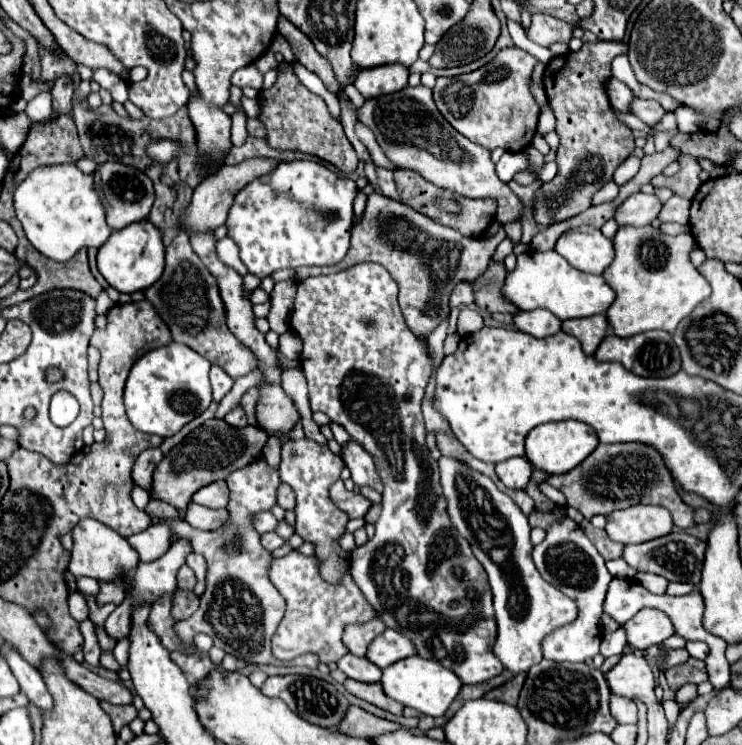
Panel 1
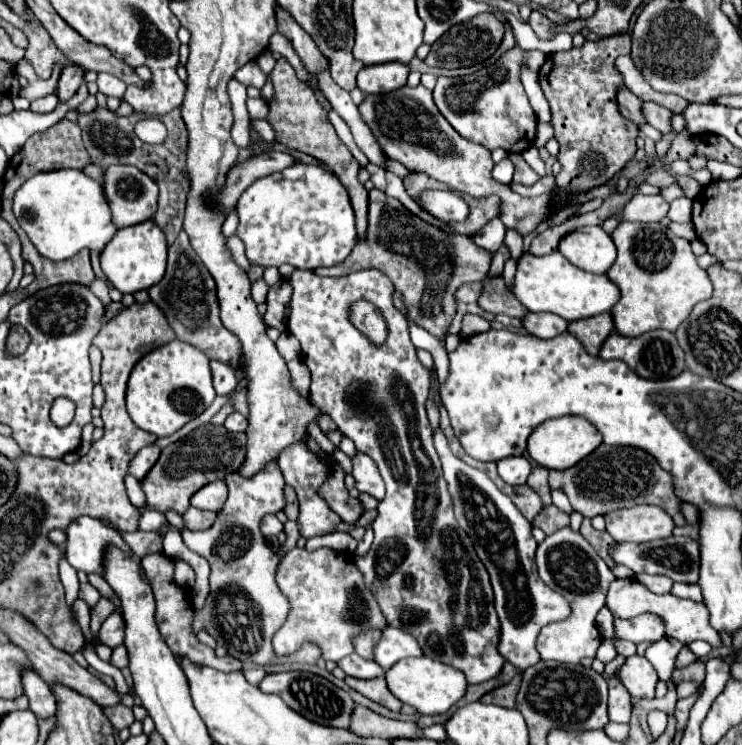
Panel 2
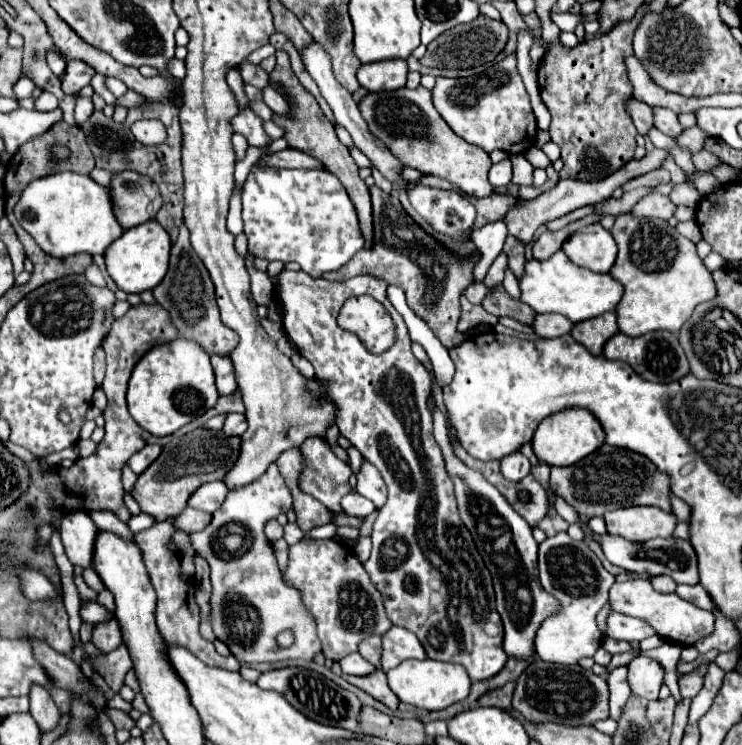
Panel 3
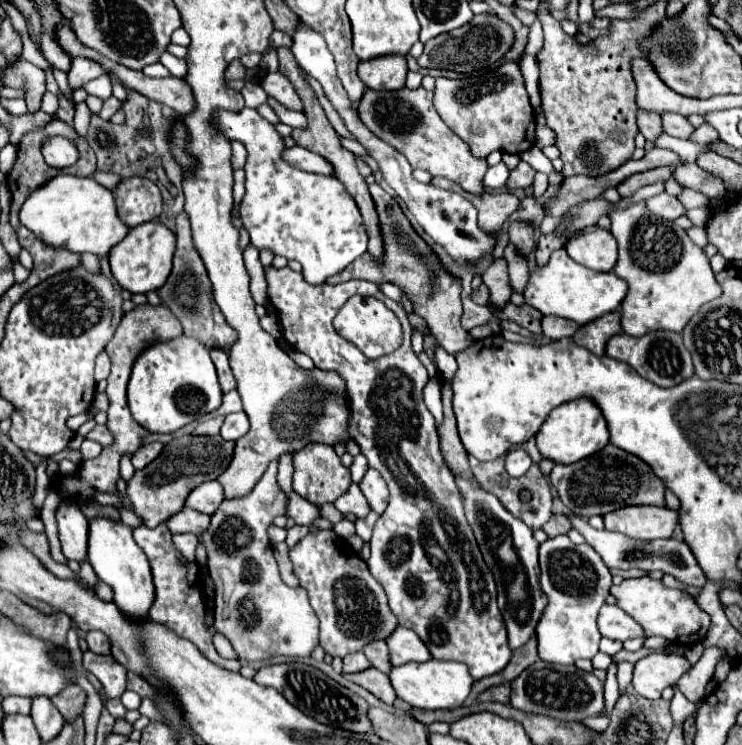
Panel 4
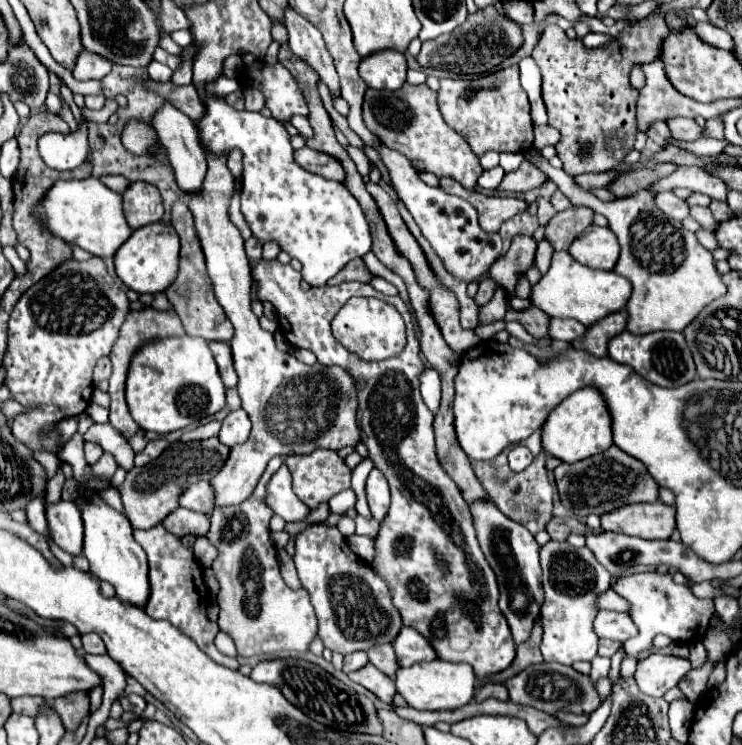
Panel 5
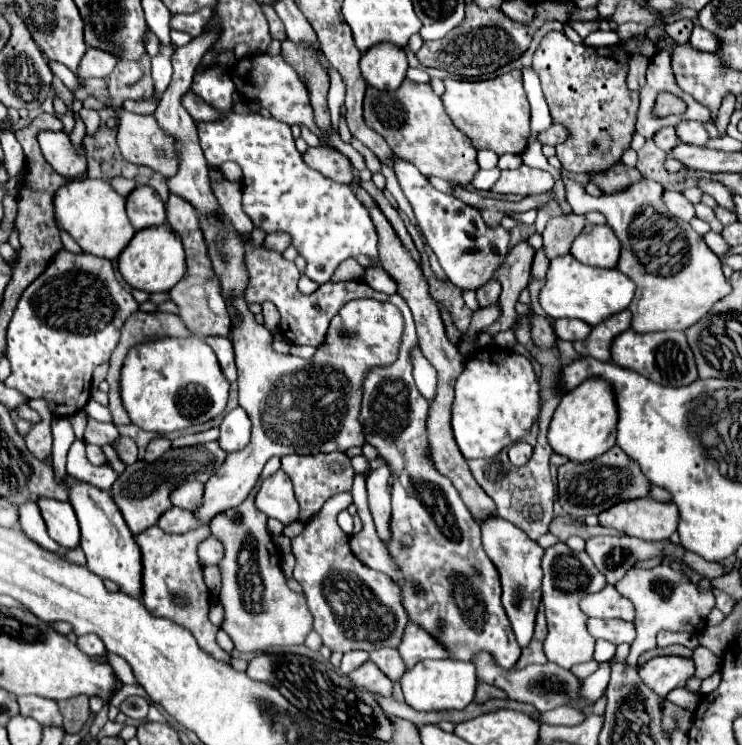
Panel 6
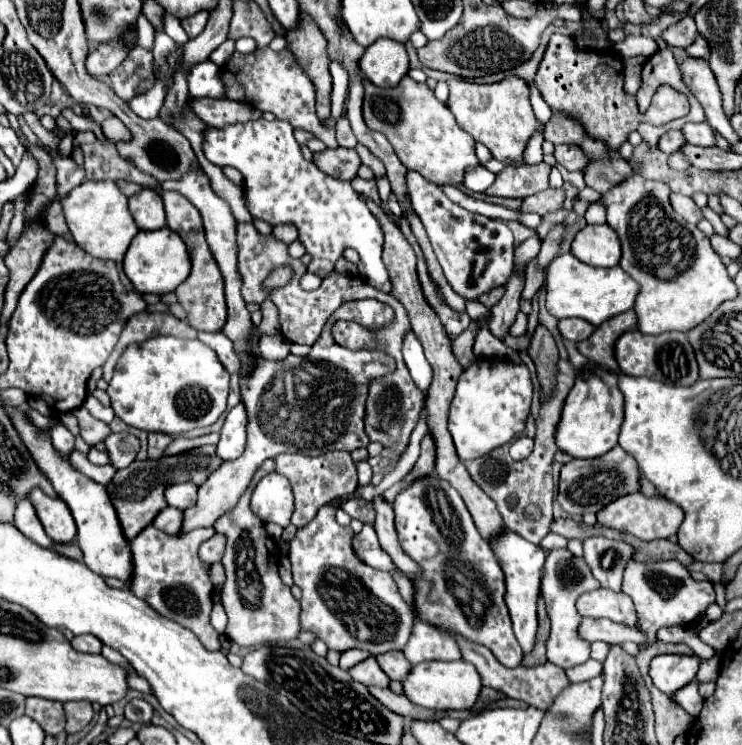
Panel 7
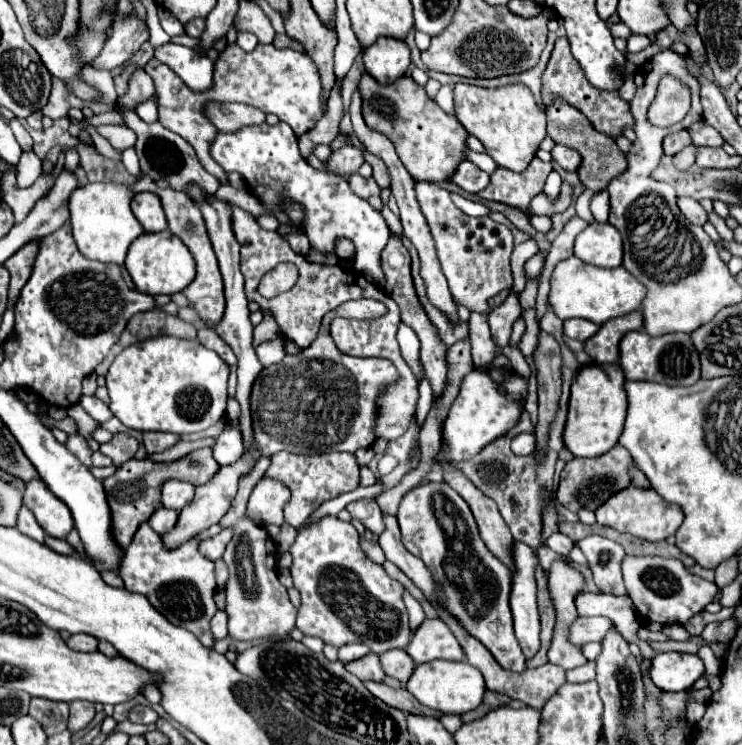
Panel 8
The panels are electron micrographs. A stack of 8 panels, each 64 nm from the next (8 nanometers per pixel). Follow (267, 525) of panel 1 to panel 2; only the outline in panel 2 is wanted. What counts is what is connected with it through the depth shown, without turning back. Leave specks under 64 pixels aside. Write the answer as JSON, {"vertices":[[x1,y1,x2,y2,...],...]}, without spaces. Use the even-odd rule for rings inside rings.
{"vertices":[[268,514,268,516,260,522,260,530,262,530,262,534,266,534,266,536,278,536,278,532,282,530,282,522,280,522,274,514]]}

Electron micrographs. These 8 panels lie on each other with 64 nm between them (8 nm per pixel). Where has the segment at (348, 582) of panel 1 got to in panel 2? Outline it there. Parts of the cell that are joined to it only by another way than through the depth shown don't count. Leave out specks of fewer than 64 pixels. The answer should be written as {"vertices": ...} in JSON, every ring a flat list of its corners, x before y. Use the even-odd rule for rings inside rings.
{"vertices":[[292,548,278,562,276,584,290,602,288,618,272,640,278,656,294,654,306,642,312,642,322,650,324,660,338,662,354,652,352,636,356,636,356,632,386,626,374,596,368,592,368,588,364,588,360,572,352,568,350,554,334,552,330,548,320,548,316,552]]}

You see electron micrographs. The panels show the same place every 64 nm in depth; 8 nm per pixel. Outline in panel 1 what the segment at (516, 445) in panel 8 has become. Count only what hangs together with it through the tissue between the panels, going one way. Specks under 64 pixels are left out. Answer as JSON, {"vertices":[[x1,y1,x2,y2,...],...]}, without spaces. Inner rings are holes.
{"vertices":[[524,456,512,458,512,460,506,460,504,464,496,464,496,474,506,488,524,490,532,476,532,466]]}

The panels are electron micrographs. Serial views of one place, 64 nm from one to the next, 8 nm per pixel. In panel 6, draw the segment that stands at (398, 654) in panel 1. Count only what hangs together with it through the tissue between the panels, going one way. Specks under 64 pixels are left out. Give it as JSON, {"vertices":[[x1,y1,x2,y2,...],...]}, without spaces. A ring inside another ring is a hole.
{"vertices":[[416,624,406,626,398,652,406,662,406,668,412,668,416,662,428,658,448,658,448,652,444,652,444,648,440,648,440,644,436,644,436,640,432,640,432,636]]}

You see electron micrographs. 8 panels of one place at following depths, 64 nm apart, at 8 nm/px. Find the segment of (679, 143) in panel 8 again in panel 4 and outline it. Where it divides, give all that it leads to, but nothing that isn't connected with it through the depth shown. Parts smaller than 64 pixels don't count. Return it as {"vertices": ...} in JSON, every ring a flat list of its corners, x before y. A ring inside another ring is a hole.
{"vertices":[[638,108,638,112,636,112,636,120,638,120,638,130,640,130,640,134,644,134,644,138,650,140,650,142,662,132,660,116,658,116,656,112]]}

